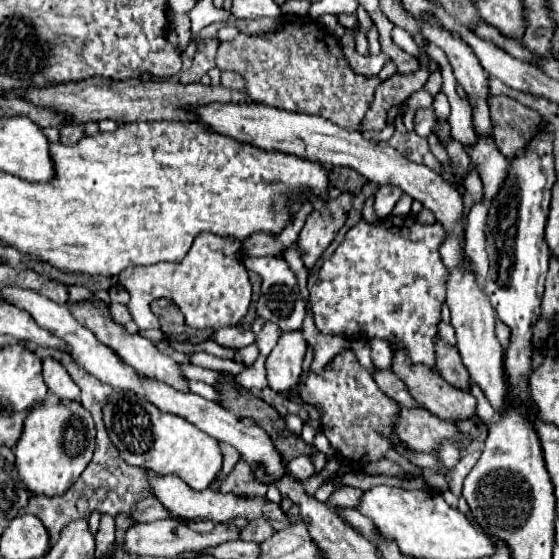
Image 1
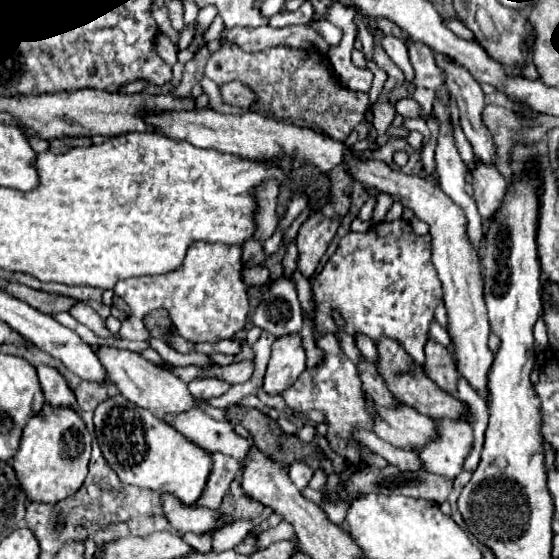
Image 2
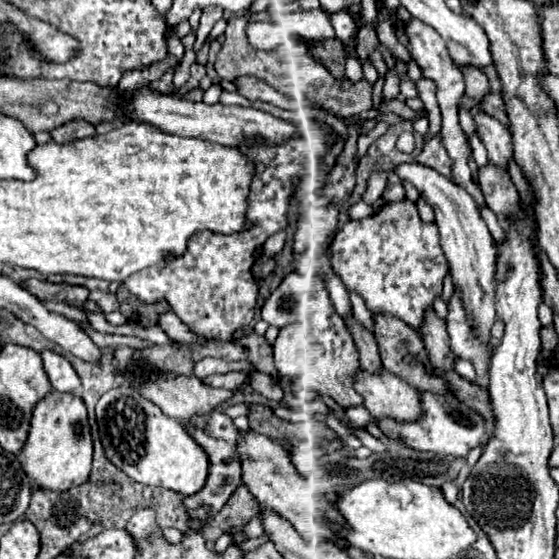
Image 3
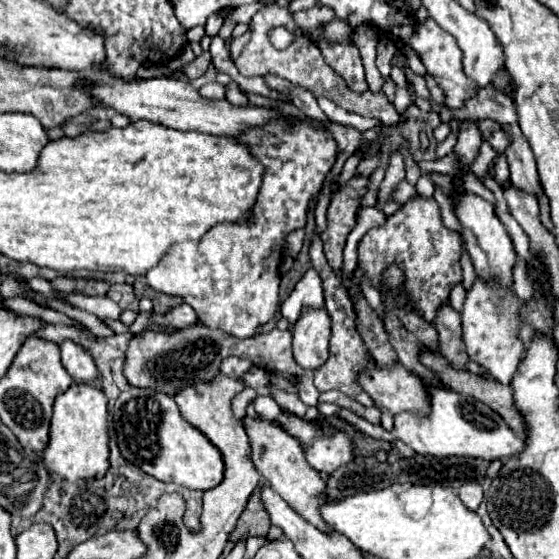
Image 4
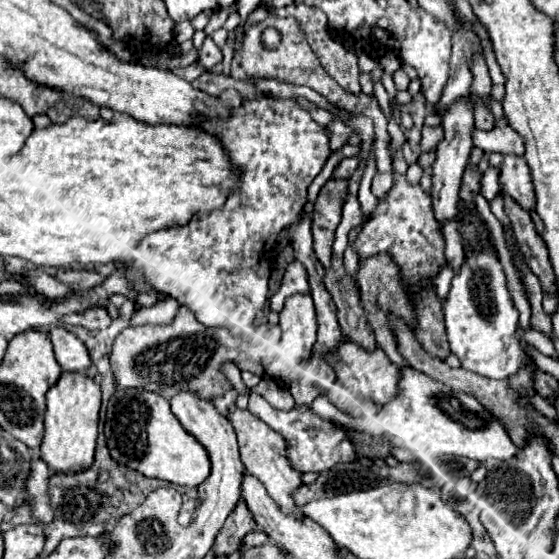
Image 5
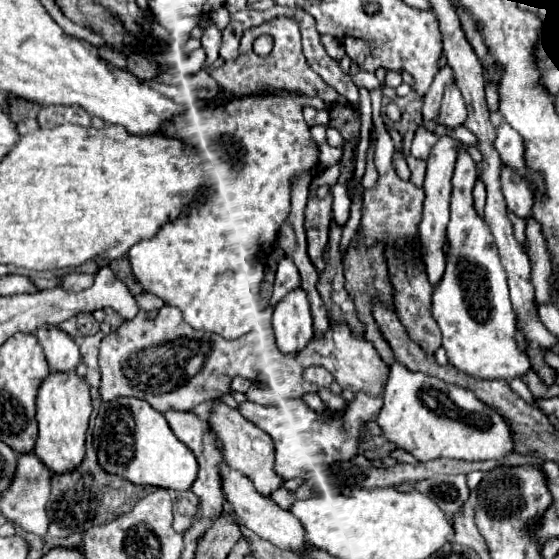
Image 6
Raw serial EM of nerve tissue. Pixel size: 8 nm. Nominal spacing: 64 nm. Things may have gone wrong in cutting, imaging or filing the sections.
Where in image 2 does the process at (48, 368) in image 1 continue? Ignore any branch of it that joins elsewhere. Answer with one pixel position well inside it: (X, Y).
(57, 392)

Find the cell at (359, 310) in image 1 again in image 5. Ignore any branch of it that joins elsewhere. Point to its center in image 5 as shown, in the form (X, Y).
(404, 224)

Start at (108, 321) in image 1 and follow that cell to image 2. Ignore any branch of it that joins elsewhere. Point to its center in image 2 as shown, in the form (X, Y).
(137, 380)

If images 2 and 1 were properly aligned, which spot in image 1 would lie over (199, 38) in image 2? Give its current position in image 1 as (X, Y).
(207, 26)

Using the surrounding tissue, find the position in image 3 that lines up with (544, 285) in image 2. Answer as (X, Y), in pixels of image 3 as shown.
(550, 271)

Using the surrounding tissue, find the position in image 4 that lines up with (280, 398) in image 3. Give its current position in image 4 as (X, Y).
(298, 394)

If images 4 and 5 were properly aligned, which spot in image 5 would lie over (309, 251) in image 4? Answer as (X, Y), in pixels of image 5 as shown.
(296, 245)

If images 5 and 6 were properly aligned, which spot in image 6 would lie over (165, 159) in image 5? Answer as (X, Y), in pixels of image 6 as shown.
(159, 168)

